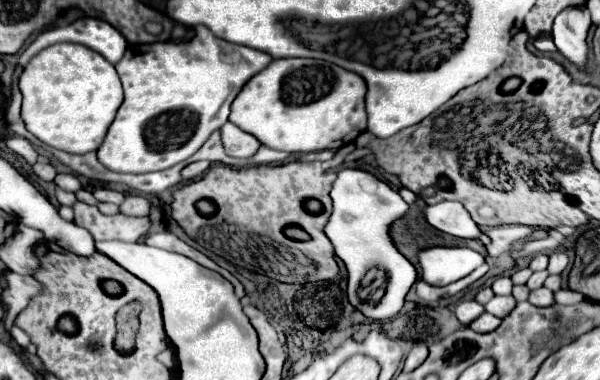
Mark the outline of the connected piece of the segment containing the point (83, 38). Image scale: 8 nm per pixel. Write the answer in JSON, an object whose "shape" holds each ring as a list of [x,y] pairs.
{"shape":[[[84,16],[64,28],[50,28],[50,30],[40,32],[38,38],[30,46],[26,46],[26,50],[20,54],[20,58],[18,58],[20,66],[26,66],[32,56],[36,56],[40,50],[44,50],[46,46],[52,46],[56,42],[84,44],[84,46],[100,52],[112,64],[116,64],[128,48],[126,38],[106,20]]]}

